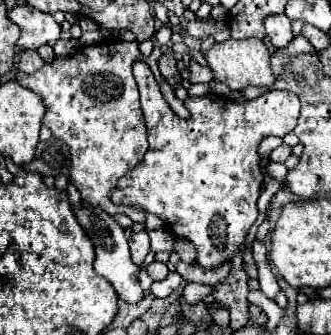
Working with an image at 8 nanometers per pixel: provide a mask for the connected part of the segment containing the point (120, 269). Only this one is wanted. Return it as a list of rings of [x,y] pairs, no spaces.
[[[91,206],[73,208],[73,212],[95,246],[95,272],[113,284],[113,288],[121,300],[125,300],[127,304],[137,304],[143,298],[143,290],[139,286],[141,268],[135,266],[129,258],[129,246],[127,246],[123,228],[111,216],[103,214],[103,210],[91,210]]]

